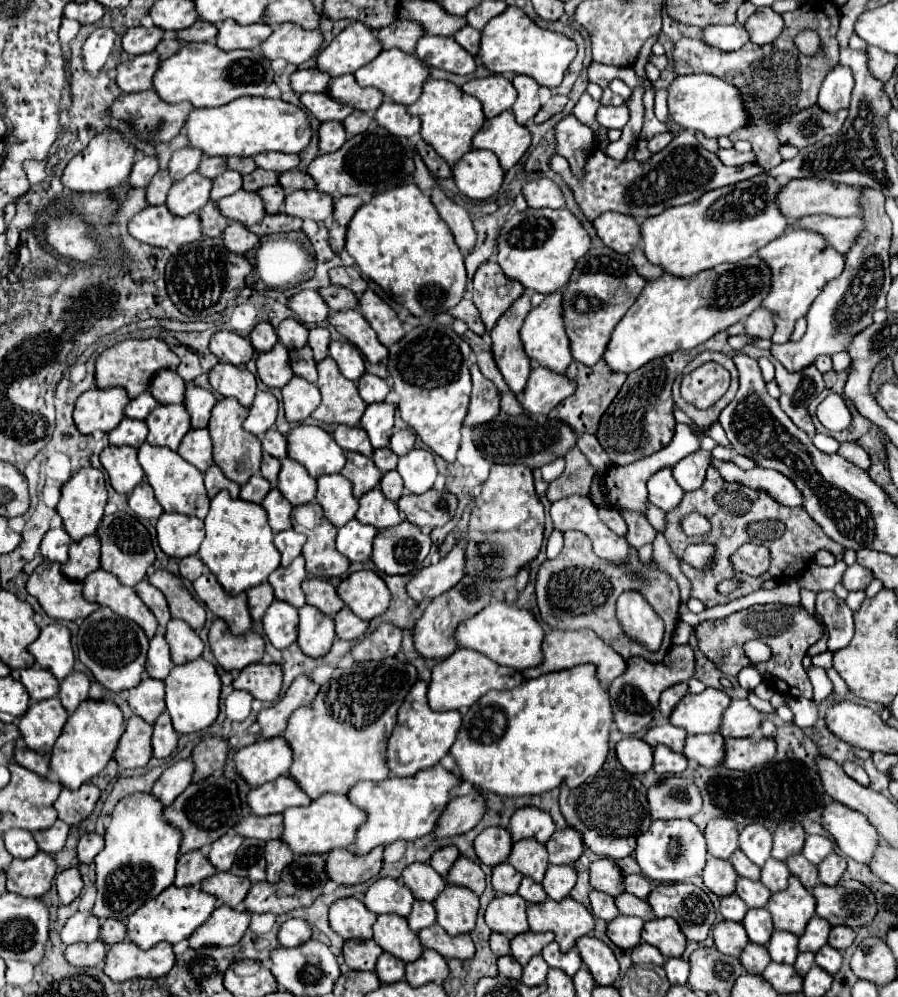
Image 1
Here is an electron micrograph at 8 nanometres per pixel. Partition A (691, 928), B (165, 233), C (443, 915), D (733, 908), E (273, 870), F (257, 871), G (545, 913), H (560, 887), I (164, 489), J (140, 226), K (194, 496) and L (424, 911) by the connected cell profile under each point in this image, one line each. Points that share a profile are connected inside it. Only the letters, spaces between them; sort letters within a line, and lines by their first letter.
A
B J
C
D
E
F
G
H
I K
L

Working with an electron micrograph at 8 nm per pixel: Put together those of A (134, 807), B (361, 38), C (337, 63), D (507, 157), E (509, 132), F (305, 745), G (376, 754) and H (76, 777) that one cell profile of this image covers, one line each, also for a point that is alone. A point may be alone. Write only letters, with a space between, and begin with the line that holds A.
A
B C
D E
F G
H

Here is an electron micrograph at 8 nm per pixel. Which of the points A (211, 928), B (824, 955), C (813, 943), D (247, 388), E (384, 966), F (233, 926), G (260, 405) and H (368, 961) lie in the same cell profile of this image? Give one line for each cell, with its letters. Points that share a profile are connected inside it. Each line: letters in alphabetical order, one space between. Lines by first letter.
A F
B
C
D
E
G
H

